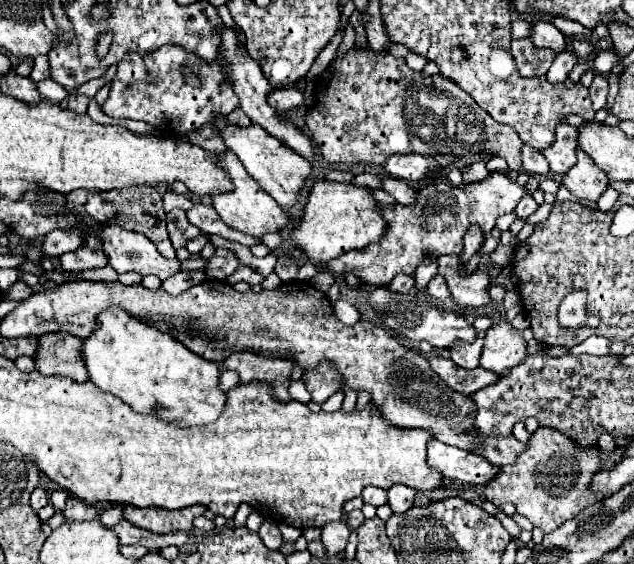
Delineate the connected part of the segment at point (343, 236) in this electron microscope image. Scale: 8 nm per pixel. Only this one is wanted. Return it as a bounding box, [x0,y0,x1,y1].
[289,181,385,263]

